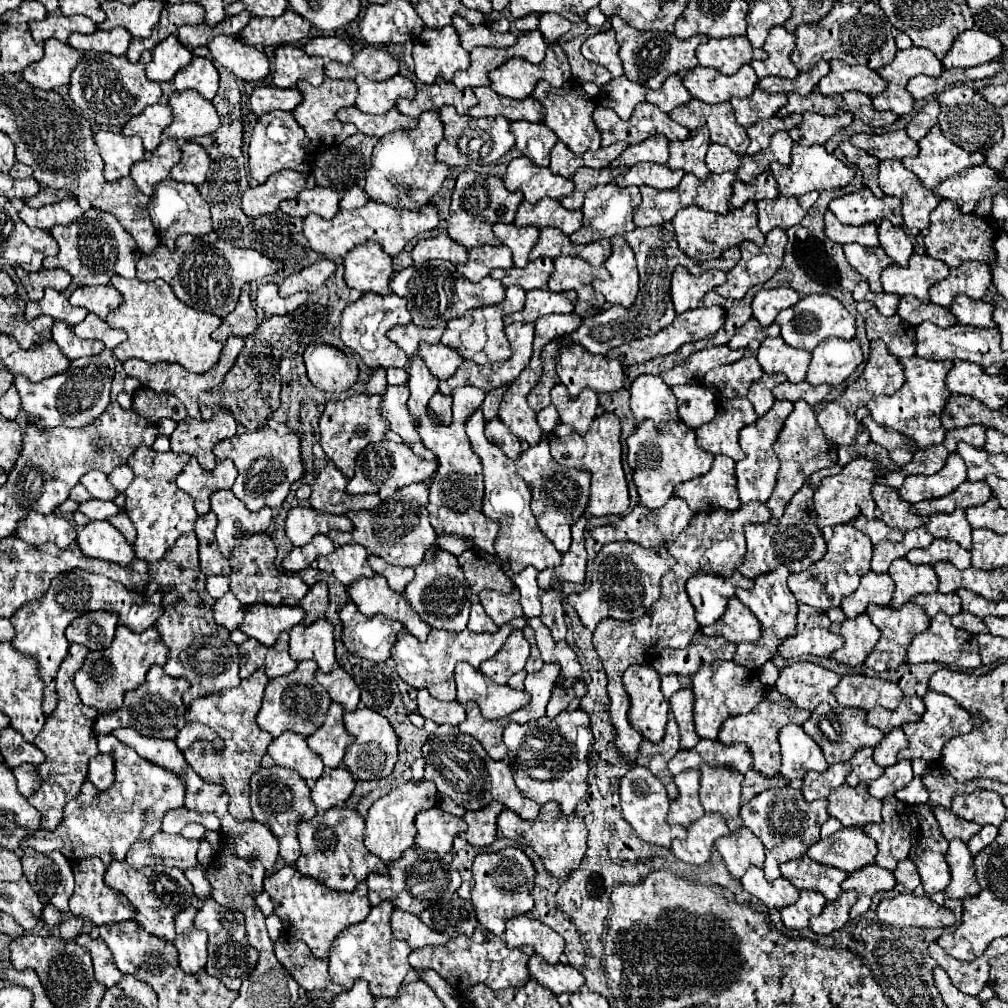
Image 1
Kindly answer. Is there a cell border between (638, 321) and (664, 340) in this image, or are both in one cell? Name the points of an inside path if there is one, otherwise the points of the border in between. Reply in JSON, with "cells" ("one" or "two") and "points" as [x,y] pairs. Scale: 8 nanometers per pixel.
{"cells":"two","points":[[605,355],[611,349],[629,343],[633,339],[648,337],[662,331],[675,320],[676,314]]}

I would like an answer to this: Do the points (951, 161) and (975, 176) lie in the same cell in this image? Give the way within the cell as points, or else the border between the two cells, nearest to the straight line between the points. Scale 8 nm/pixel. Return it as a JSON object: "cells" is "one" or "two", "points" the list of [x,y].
{"cells":"two","points":[[933,192],[933,189],[938,187],[945,179],[950,179],[953,175],[963,171],[963,169],[985,164]]}

